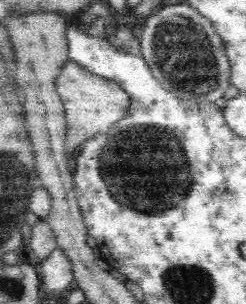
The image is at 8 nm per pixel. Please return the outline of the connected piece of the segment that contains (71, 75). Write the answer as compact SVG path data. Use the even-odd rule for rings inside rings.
M71 59L61 67L55 86L65 111L68 129L65 142L67 160L72 162L76 148L98 134L105 134L128 113L130 98L116 82L93 74Z

